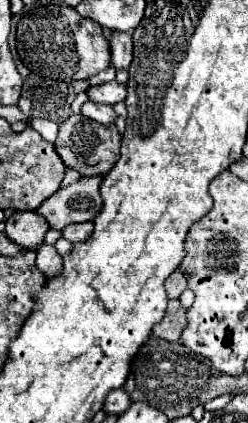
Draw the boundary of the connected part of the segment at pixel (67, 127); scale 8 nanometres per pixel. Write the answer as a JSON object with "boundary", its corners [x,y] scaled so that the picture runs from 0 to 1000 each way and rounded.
{"boundary":[[[290,270],[266,288],[242,293],[218,350],[250,383],[266,388],[266,397],[298,397],[306,407],[323,407],[323,416],[419,416],[484,369],[484,326],[492,322],[468,293],[419,298],[331,270]]]}

